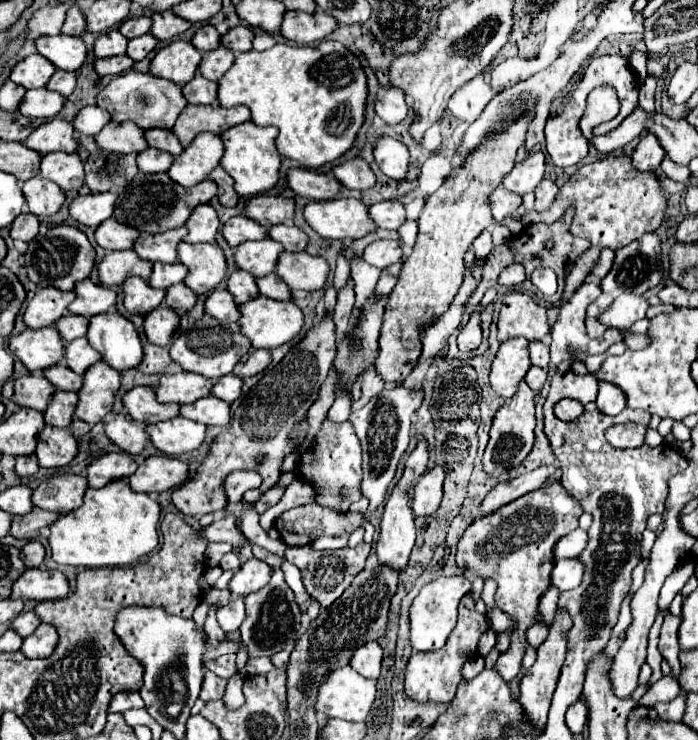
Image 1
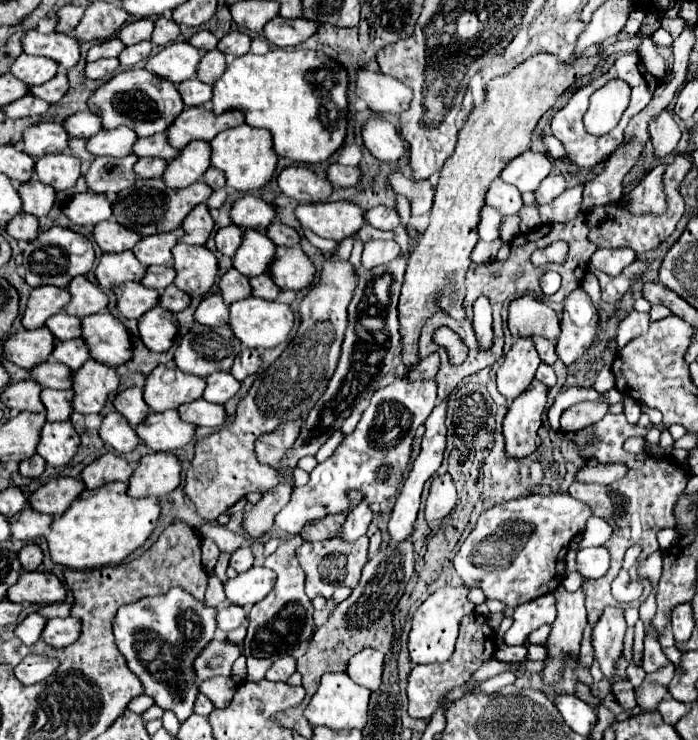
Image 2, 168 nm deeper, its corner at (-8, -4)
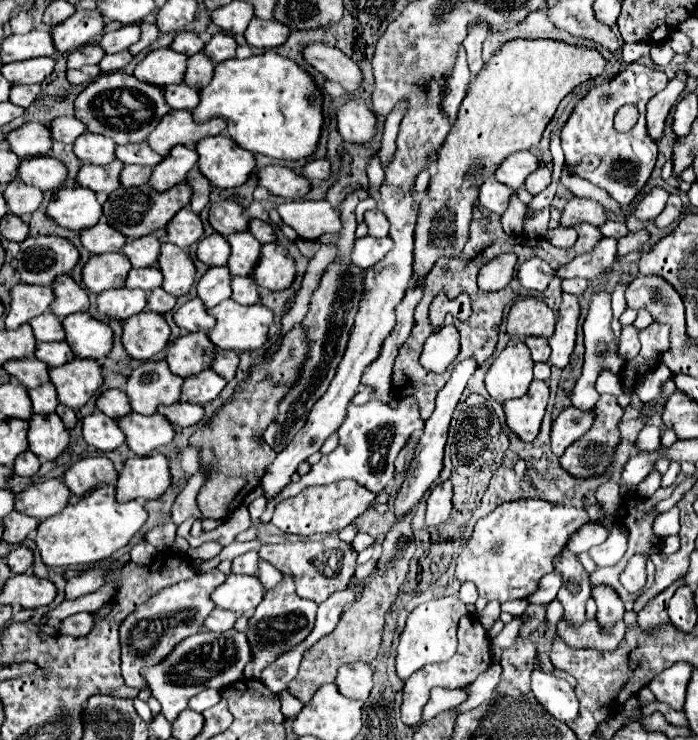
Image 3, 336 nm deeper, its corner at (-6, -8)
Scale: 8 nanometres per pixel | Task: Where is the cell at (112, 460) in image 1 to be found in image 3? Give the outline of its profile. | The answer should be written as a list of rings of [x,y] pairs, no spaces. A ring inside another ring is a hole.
[[[106,456],[82,458],[64,474],[66,486],[76,496],[94,490],[98,484],[116,484],[116,480],[118,480],[118,472],[112,460],[108,460]]]

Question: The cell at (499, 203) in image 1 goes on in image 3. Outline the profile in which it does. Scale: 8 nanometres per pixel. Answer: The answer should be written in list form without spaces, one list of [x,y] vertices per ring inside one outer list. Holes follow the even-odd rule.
[[[488,178],[482,186],[480,186],[480,204],[484,208],[488,208],[494,214],[504,214],[508,210],[512,198],[512,190],[500,182],[496,182],[494,178]]]

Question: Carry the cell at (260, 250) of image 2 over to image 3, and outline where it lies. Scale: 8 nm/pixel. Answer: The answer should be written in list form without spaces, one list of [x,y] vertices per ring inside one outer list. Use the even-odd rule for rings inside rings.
[[[236,232],[226,236],[228,244],[232,246],[232,254],[228,258],[228,270],[232,276],[250,276],[252,270],[256,268],[256,262],[260,260],[260,250],[262,244],[252,238],[252,234],[246,232]]]

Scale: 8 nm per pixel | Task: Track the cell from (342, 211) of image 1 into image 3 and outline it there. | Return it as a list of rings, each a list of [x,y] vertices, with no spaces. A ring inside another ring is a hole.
[[[294,200],[278,206],[282,220],[304,240],[318,240],[324,234],[340,230],[340,214],[326,200]]]

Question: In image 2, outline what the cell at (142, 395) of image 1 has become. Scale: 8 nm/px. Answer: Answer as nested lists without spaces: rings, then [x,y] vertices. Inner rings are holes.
[[[128,388],[128,390],[118,392],[112,404],[130,422],[130,426],[136,426],[138,422],[142,422],[142,418],[146,418],[146,412],[150,412],[146,410],[146,402],[142,402],[140,388]]]

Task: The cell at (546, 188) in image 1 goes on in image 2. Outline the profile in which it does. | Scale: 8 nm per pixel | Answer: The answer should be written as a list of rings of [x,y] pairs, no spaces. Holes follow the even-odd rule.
[[[548,174],[548,178],[544,178],[540,182],[540,186],[534,190],[534,196],[536,196],[538,204],[550,204],[564,190],[566,190],[566,182],[564,182],[562,174]]]

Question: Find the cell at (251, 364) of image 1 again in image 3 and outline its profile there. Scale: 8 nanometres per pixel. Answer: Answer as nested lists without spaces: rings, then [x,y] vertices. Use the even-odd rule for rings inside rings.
[[[226,350],[226,352],[218,352],[218,356],[212,364],[212,370],[218,372],[224,380],[232,380],[236,376],[238,364],[240,364],[240,354],[232,352],[232,350]]]

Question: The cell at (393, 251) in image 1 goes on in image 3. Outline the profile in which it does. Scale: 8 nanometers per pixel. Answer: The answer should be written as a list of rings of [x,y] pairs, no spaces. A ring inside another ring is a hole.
[[[366,236],[366,238],[356,240],[354,252],[352,252],[352,262],[356,266],[360,266],[362,270],[368,270],[378,260],[382,260],[390,250],[392,250],[392,238],[390,236],[386,236],[386,238]]]

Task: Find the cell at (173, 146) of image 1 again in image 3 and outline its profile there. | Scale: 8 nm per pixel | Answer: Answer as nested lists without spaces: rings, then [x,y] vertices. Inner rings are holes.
[[[148,142],[118,146],[116,148],[116,158],[122,160],[124,164],[146,164],[146,166],[158,166],[164,160],[160,154],[150,150]]]

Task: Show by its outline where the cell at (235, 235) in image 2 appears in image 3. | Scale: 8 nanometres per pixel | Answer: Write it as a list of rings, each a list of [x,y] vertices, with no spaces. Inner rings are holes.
[[[210,234],[198,244],[198,258],[208,266],[224,266],[230,256],[230,244],[222,234]]]

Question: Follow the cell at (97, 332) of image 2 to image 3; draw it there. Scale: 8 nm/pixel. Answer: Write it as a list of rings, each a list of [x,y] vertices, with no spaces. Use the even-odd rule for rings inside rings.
[[[76,312],[64,318],[62,326],[66,330],[66,342],[78,358],[100,360],[110,354],[114,332],[106,322],[88,312]]]

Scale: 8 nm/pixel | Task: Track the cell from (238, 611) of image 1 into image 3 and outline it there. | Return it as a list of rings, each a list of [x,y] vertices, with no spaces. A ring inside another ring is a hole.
[[[214,608],[210,612],[210,616],[204,620],[204,626],[212,632],[226,632],[234,626],[236,622],[236,614],[228,612],[228,610],[220,610],[220,608]]]

